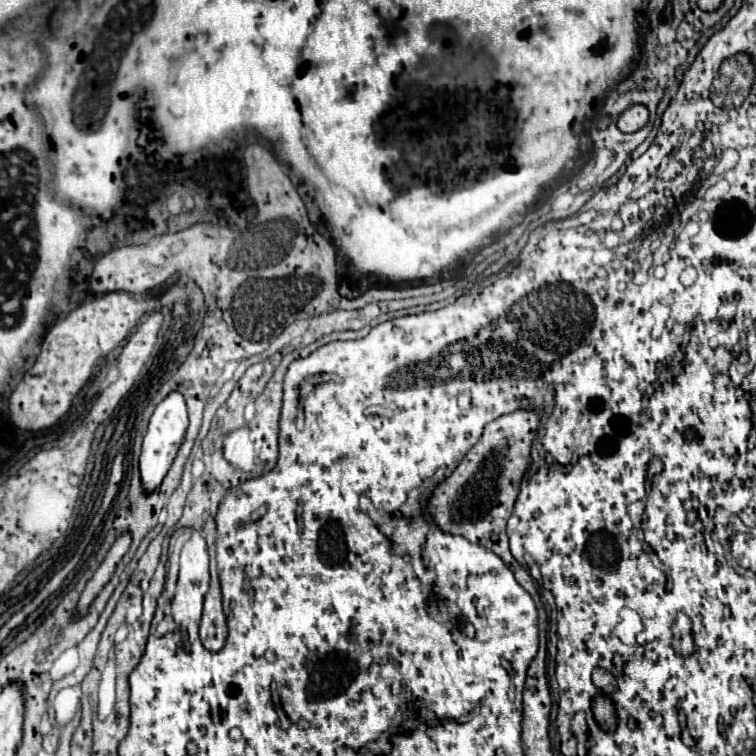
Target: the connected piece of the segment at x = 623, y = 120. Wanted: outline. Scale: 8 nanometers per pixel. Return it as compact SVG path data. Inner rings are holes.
M631 106L627 108L619 120L617 120L617 128L621 132L637 132L639 128L643 128L647 124L647 118L649 118L649 112L645 106Z

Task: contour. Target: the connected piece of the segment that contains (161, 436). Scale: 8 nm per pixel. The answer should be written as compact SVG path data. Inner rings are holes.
M171 392L153 412L151 420L149 420L149 428L147 428L147 434L143 438L143 452L141 452L141 458L139 458L139 470L141 470L141 480L145 484L145 490L151 492L155 490L161 480L165 478L167 470L171 468L177 452L179 452L179 446L183 444L183 438L185 438L185 432L187 432L187 426L189 426L189 420L187 420L187 406L185 406L185 398L183 394L179 392Z

